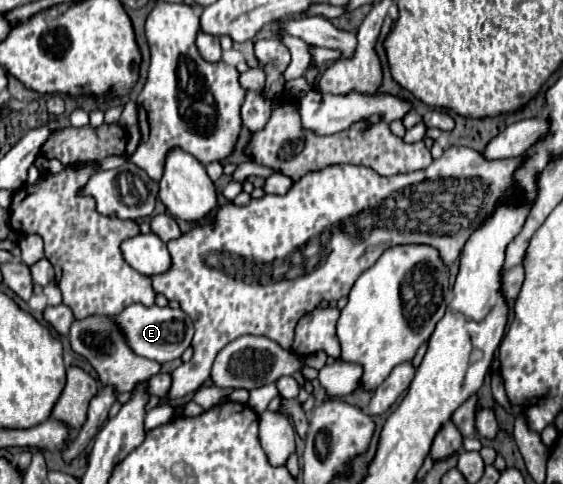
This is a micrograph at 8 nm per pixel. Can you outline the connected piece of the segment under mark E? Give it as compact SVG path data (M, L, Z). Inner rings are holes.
M131 304L119 316L115 316L115 320L123 328L133 352L149 360L157 360L159 364L179 358L191 346L193 322L183 310L173 310L169 306L167 308L159 308L159 306L145 308L141 304Z

